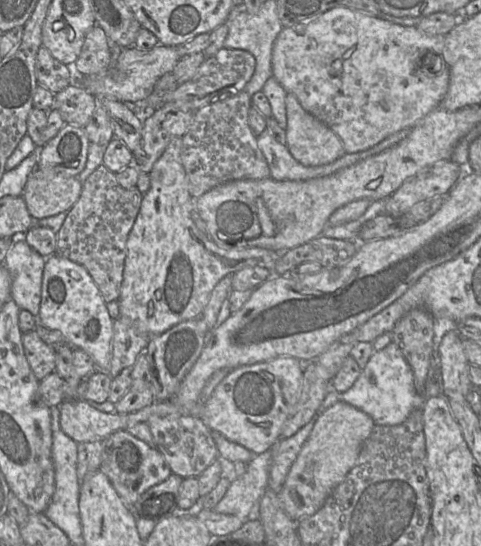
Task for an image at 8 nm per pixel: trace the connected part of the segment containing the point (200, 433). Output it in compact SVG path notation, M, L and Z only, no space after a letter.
M196 416L158 417L147 422L155 447L164 456L172 473L181 478L198 478L218 457L218 449L211 436L211 430Z

